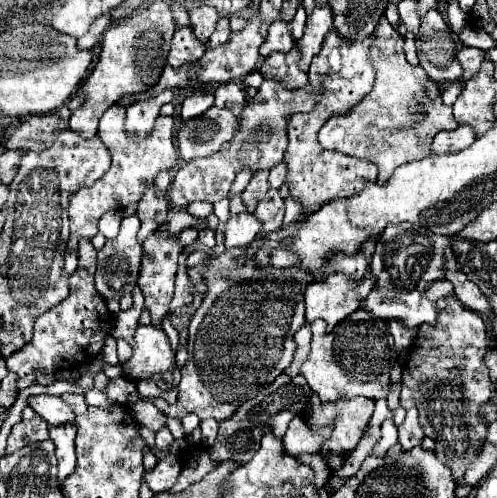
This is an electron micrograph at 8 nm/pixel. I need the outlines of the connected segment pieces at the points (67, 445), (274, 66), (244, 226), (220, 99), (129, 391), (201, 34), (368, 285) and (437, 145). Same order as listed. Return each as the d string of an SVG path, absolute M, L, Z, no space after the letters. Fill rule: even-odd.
M63 424L61 428L49 430L59 458L59 480L63 482L75 470L75 426Z
M293 48L287 54L269 54L261 66L259 72L265 80L273 80L279 84L285 84L285 88L305 88L307 86L307 74L301 72L297 68L297 60L299 60L299 50Z
M239 214L229 218L225 226L225 248L239 248L239 246L249 246L255 236L261 232L263 224L249 214Z
M225 82L215 88L215 106L217 108L227 108L235 116L241 116L245 108L245 90L239 82Z
M122 378L110 380L104 393L110 400L125 405L132 405L138 401L138 397L141 398L136 385Z
M201 6L197 10L191 12L191 24L193 24L193 30L197 34L197 38L207 44L213 30L215 30L215 24L219 20L219 14L215 8L209 8L209 6Z
M331 274L327 280L313 282L305 290L305 320L313 322L317 318L323 318L327 322L327 330L333 330L337 322L361 306L373 286L375 276L349 280L347 276Z
M459 126L453 132L439 132L433 140L431 154L453 154L461 152L463 148L471 146L475 142L475 134L469 126Z

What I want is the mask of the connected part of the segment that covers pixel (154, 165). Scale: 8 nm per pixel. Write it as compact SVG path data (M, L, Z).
M111 106L99 120L99 136L105 144L109 144L109 152L113 154L113 164L97 180L97 184L89 188L79 188L69 204L69 220L71 220L71 236L67 242L67 252L65 252L65 272L73 274L77 268L77 242L79 238L93 238L97 234L97 220L111 210L123 210L131 202L139 202L141 196L145 194L145 188L153 184L157 172L171 170L177 162L177 150L173 146L173 118L171 116L159 116L155 120L153 132L145 140L133 140L125 130L123 130L123 108L121 106Z

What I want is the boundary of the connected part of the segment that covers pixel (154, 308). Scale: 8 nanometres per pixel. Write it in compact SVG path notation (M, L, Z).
M153 232L143 242L143 260L141 260L141 274L137 280L137 286L141 288L141 294L145 298L145 310L151 316L151 324L157 330L163 330L163 318L169 314L169 304L173 298L173 282L177 274L177 256L185 252L185 246L177 240L165 240L161 232Z

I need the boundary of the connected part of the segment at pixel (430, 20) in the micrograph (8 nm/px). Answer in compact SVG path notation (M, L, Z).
M429 10L421 18L415 42L419 62L435 82L455 82L461 78L463 70L457 62L457 52L463 44L437 10Z

